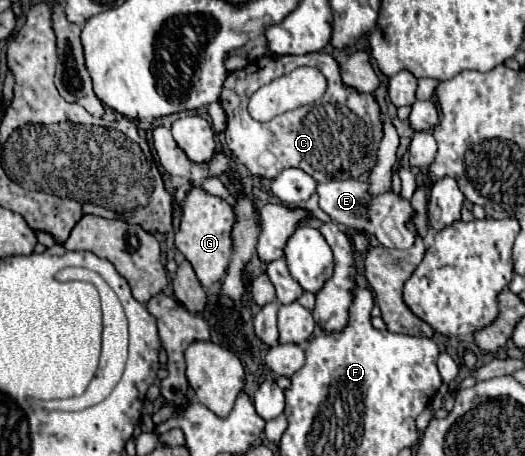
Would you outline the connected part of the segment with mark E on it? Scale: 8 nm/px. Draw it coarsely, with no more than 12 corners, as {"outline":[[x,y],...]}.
{"outline":[[362,180],[318,184],[320,208],[350,234],[410,248],[410,200]]}

